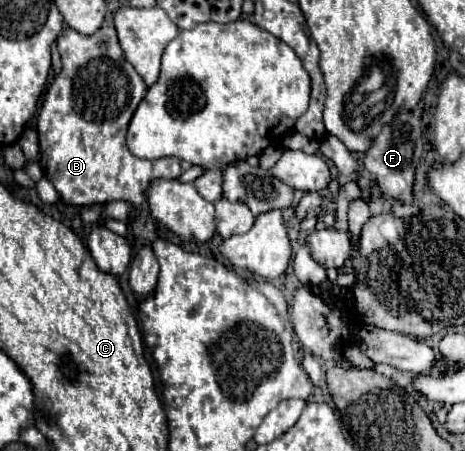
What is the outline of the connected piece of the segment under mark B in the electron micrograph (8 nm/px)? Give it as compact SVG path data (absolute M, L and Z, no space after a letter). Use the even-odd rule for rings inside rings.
M114 25L100 27L98 33L92 35L80 35L78 31L64 27L64 31L56 39L56 45L62 57L62 73L54 77L52 85L48 87L38 115L40 165L46 171L44 175L52 181L56 191L70 205L94 205L94 203L110 203L124 199L134 205L134 211L130 215L134 217L142 209L142 203L146 199L146 189L152 179L156 177L176 179L182 173L180 161L176 157L162 157L152 161L140 159L134 157L126 145L128 123L138 103L144 99L148 85L136 73L136 69L126 61L118 45Z

